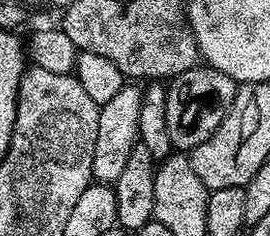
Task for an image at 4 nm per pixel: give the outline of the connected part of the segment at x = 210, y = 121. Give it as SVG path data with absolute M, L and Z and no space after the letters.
M208 66L192 68L168 81L167 134L171 134L174 149L192 150L207 142L219 130L223 118L227 118L238 87L238 81Z

